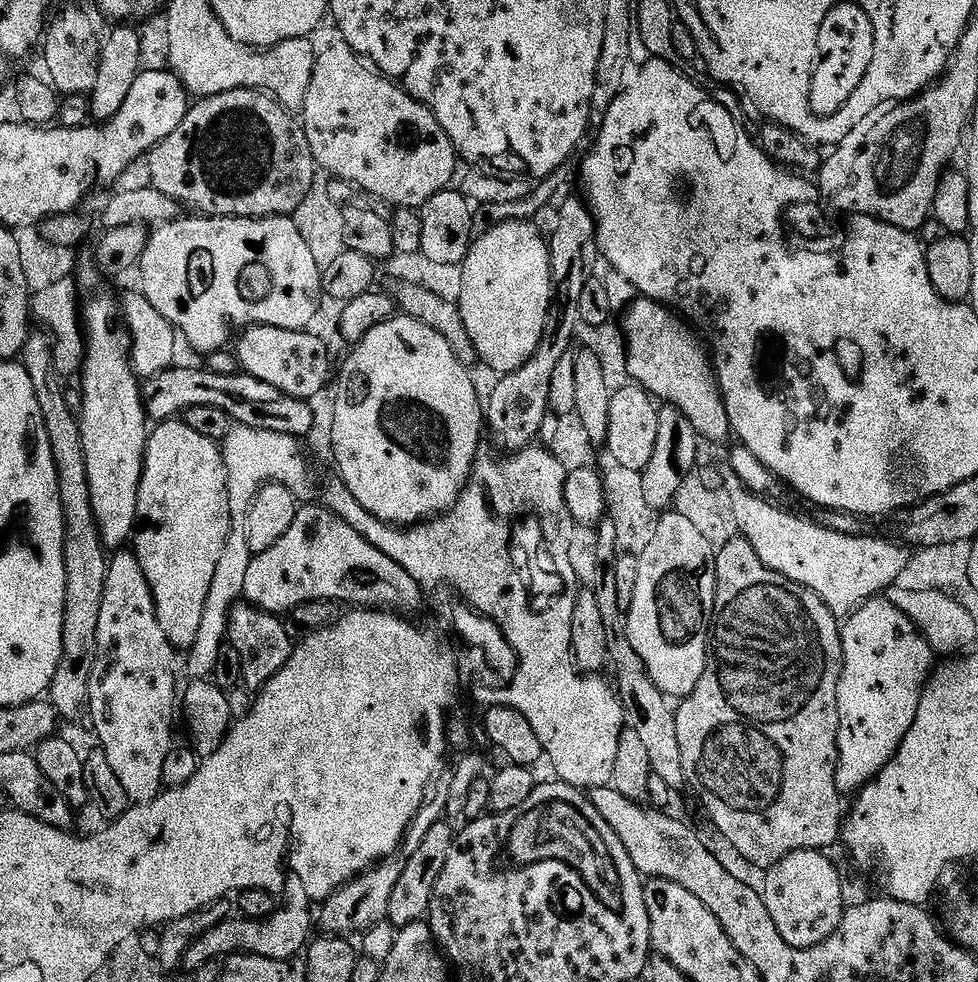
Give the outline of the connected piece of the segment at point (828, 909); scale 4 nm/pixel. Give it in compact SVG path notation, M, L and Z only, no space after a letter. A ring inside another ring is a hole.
M807 848L786 854L777 864L767 869L762 895L778 934L795 948L813 948L834 934L844 917L844 884L840 872L820 850Z

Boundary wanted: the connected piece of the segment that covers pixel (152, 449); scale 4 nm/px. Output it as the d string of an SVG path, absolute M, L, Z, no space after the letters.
M183 419L157 423L151 429L148 449L144 452L144 473L138 490L136 518L142 527L135 533L134 551L152 588L158 622L162 630L166 630L166 638L173 648L190 649L194 646L194 638L198 638L202 610L206 610L206 594L210 594L210 582L214 582L218 558L222 558L222 550L232 529L228 475L221 445L190 430Z

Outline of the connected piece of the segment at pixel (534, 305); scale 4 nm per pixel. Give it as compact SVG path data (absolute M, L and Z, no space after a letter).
M525 219L506 220L494 225L488 233L473 239L462 265L461 296L458 301L462 320L479 359L499 374L518 370L536 353L554 308L548 240L534 224Z

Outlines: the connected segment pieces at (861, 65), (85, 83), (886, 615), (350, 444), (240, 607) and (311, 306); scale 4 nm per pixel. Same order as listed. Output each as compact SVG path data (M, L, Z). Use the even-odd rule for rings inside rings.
M841 2L826 14L818 34L818 59L812 69L810 106L817 118L832 118L852 100L863 80L869 79L870 62L874 58L874 26L855 2Z
M68 8L65 12L57 11L51 17L42 40L44 64L48 67L50 83L61 97L87 97L98 82L100 69L101 33L96 33L92 20L80 8Z
M873 598L871 600L865 600L851 616L847 617L843 621L842 631L840 637L842 638L842 650L844 651L844 667L840 670L840 681L838 682L838 742L836 743L836 754L838 757L838 763L836 766L836 789L841 794L859 793L860 789L864 787L868 781L873 780L880 771L885 768L886 765L894 758L894 754L900 748L900 743L906 738L906 734L910 730L910 726L914 726L916 721L916 715L918 714L918 706L920 705L920 699L924 693L924 685L928 682L928 677L932 675L934 671L934 653L928 640L923 634L916 629L916 623L901 610L899 603L893 602L892 604L888 598Z
M403 314L393 315L392 319L374 326L370 334L366 334L366 338L362 338L351 351L340 372L340 385L336 388L336 409L332 412L332 452L336 455L339 479L348 487L350 494L354 494L356 501L370 514L374 514L374 518L385 520L393 526L415 526L451 511L460 503L464 488L473 479L473 469L482 452L480 435L486 432L486 412L480 407L469 369L454 356L450 343L437 330Z
M247 602L237 603L228 616L226 640L234 650L238 650L238 658L242 658L243 687L253 694L265 688L292 657L294 639L292 640L291 634L293 633L289 625L285 621L284 625L280 620L283 619L279 615L263 612L262 609Z
M213 216L211 218L196 218L200 220L188 220L181 218L175 220L173 224L161 224L148 237L148 245L142 254L138 265L140 280L144 283L142 294L170 322L181 337L188 339L188 344L196 352L207 354L210 352L219 352L225 347L224 344L232 336L232 327L237 330L244 330L251 325L260 325L262 327L278 327L282 330L301 331L311 329L312 319L316 316L316 311L320 308L320 300L325 295L323 288L323 278L321 269L315 262L315 256L311 252L311 246L308 244L308 238L299 227L295 225L292 218L287 216L266 216L263 218L249 218L246 216Z

